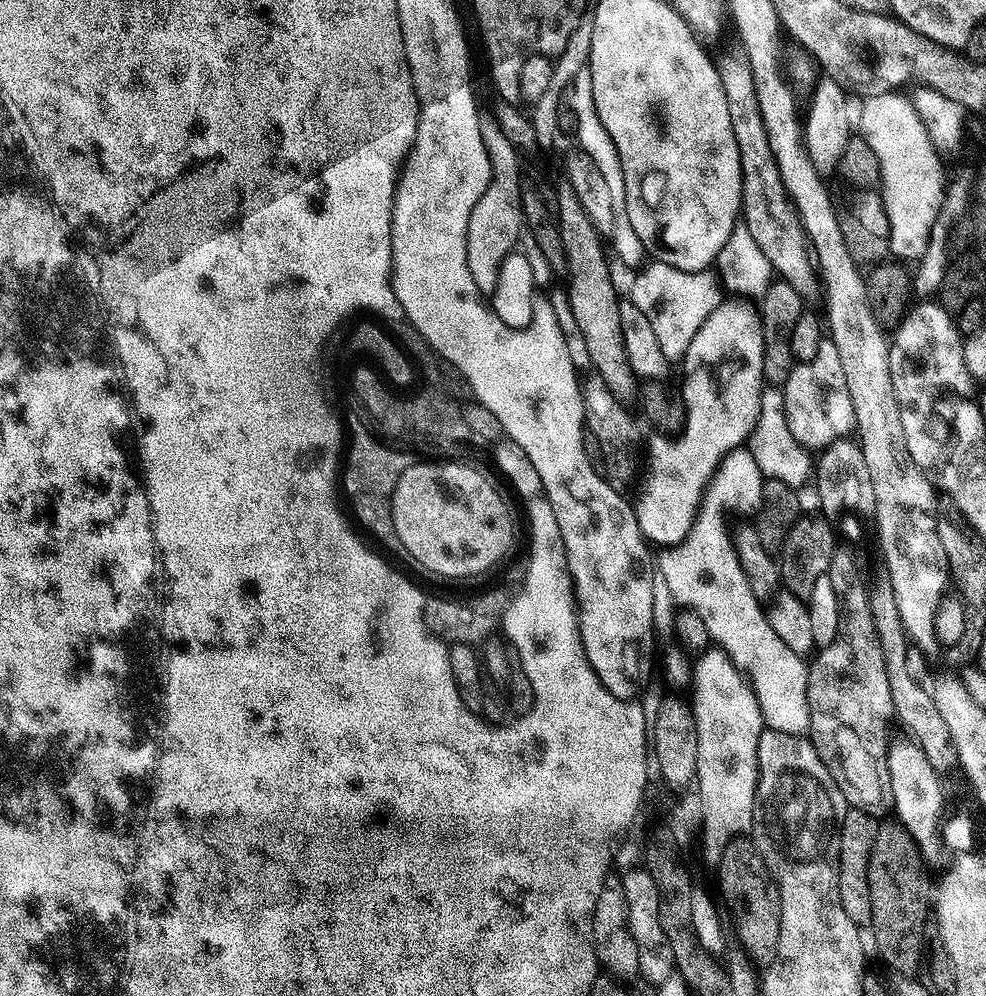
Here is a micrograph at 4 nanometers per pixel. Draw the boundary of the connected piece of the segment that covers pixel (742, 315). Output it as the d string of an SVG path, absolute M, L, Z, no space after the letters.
M728 298L720 303L713 313L706 318L706 322L702 323L701 329L694 335L689 349L686 350L682 365L684 365L684 388L682 387L682 395L684 398L684 427L679 434L652 434L646 440L646 460L648 456L648 481L640 488L640 493L634 499L634 507L636 509L636 521L642 530L644 539L649 545L656 546L660 544L661 549L674 548L678 542L682 542L682 538L686 538L686 534L690 534L690 526L696 523L696 516L700 513L700 506L704 502L704 493L708 491L712 477L716 474L716 467L722 462L722 458L726 454L730 454L730 450L741 447L752 435L754 426L758 422L758 410L760 409L760 394L765 387L764 378L764 351L762 350L762 326L760 325L760 314L755 307L752 308L747 299L744 298Z

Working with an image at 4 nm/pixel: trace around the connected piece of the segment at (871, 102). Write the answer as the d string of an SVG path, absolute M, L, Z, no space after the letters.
M894 91L865 96L861 104L858 132L866 146L874 150L874 158L878 158L880 194L890 222L889 253L900 262L919 261L928 249L946 187L941 153L932 145L926 126L907 95Z

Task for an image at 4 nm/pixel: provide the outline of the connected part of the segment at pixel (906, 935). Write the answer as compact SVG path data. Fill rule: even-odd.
M891 823L877 831L874 850L870 850L870 860L866 863L872 911L870 933L885 966L893 968L897 977L908 978L922 968L922 949L926 944L924 919L930 916L930 888L928 892L926 865L920 859L914 838L899 823Z

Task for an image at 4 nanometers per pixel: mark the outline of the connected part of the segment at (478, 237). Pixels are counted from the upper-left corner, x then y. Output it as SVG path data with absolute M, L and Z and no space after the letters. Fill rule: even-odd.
M491 181L477 206L471 211L467 234L467 264L475 285L486 298L490 298L495 292L500 266L504 258L517 249L520 232L522 236L523 230L519 199L504 200L500 184L493 184Z

